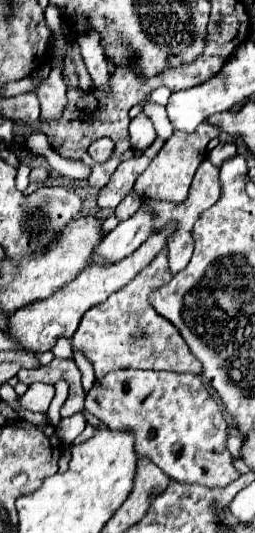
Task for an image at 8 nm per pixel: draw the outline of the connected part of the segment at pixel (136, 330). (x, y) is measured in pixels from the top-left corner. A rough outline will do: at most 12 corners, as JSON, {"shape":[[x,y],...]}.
{"shape":[[161,251],[75,331],[95,377],[115,369],[201,375],[147,295],[171,281]]}

